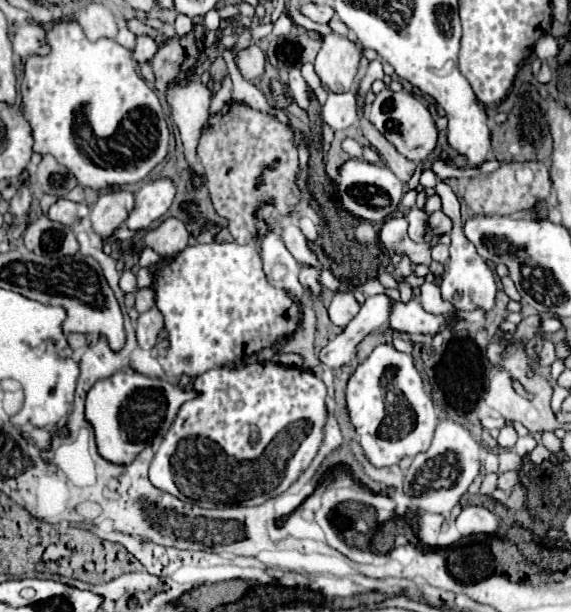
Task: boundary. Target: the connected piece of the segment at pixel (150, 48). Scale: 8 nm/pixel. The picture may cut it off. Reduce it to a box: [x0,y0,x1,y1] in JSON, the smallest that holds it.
[133,35,157,63]

